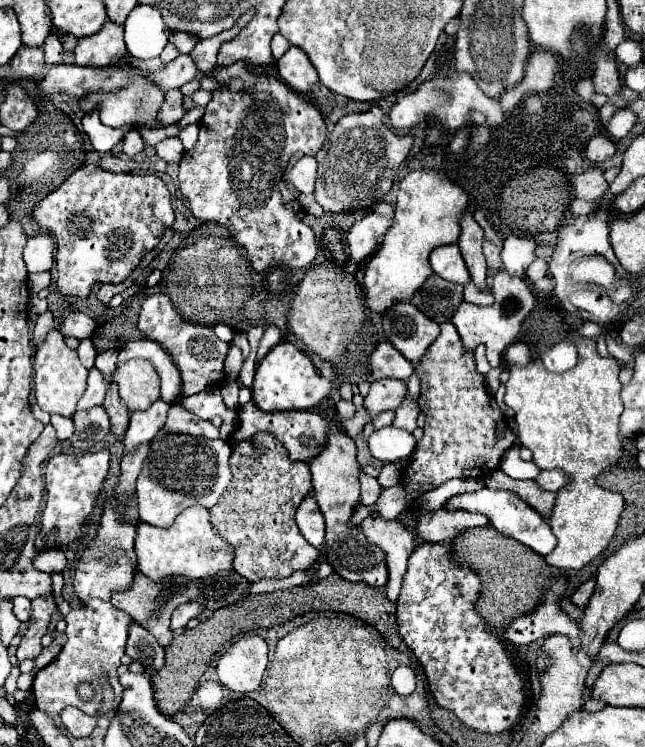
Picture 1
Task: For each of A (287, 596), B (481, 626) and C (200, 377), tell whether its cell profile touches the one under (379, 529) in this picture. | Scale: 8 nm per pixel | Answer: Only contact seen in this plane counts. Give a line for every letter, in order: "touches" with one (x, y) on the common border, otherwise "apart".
A: touches (388, 596)
B: touches (404, 574)
C: apart

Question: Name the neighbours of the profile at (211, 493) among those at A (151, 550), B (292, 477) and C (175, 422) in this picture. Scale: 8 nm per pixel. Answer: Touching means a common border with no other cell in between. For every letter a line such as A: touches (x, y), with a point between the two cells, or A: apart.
A: touches (176, 518)
B: touches (229, 481)
C: touches (188, 434)

